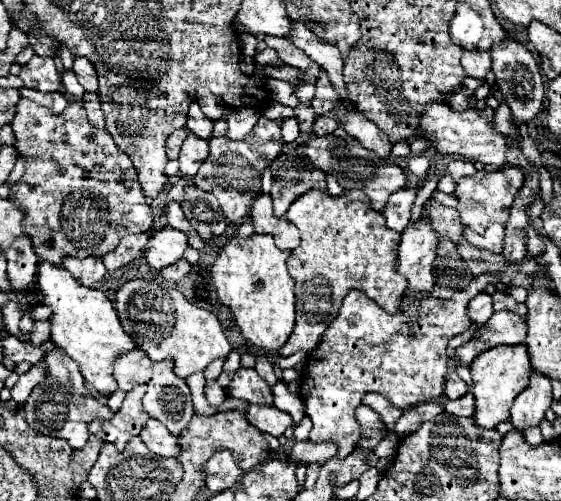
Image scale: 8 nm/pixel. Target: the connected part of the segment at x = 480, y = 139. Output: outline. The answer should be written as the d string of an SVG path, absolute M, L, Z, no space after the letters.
M432 103L432 105L428 105L428 109L420 117L420 121L422 121L422 131L426 135L434 137L434 141L438 145L438 153L460 155L462 159L468 159L468 161L502 163L502 167L510 167L510 163L506 161L508 141L504 135L494 131L492 117L494 117L492 109L482 109L482 111L480 109L468 109L464 113L456 113L444 103Z

